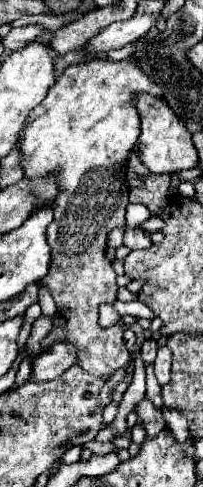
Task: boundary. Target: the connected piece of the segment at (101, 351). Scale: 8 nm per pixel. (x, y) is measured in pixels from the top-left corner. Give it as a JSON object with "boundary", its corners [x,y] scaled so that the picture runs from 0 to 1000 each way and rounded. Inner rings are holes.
{"boundary":[[[655,115],[596,127],[557,127],[537,119],[458,119],[438,127],[340,136],[241,181],[222,205],[153,226],[113,263],[113,283],[94,283],[94,308],[113,316],[103,341],[123,345],[123,361],[172,366],[271,353],[291,366],[291,402],[261,415],[271,448],[232,468],[232,493],[261,513],[261,534],[232,567],[202,579],[241,587],[291,645],[340,661],[340,686],[320,698],[389,710],[379,747],[458,772],[547,772],[567,760],[606,756],[635,743],[635,723],[606,706],[611,678],[586,667],[498,674],[478,661],[478,628],[576,616],[576,563],[547,538],[517,530],[517,501],[537,472],[616,460],[635,390],[596,341],[685,283],[695,251],[655,205],[675,193],[704,189],[773,201],[803,197],[803,181],[695,144],[685,123]]]}

